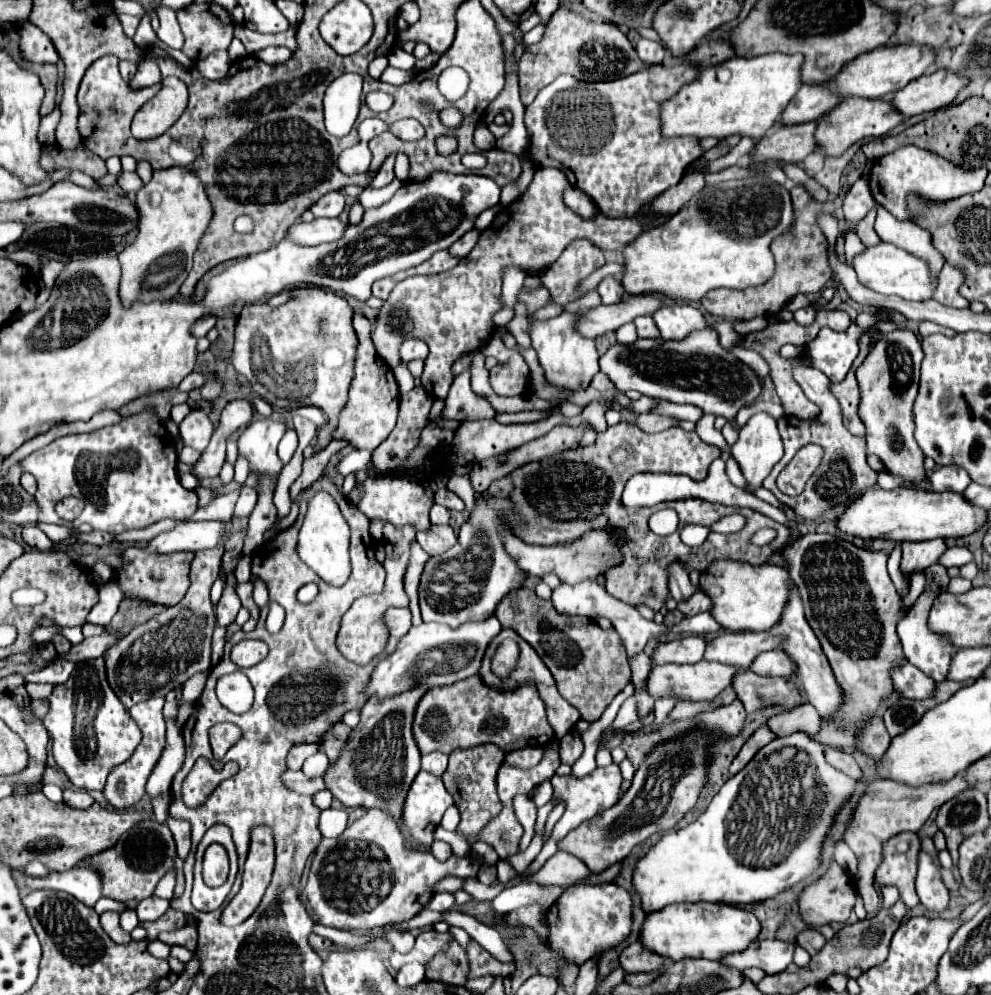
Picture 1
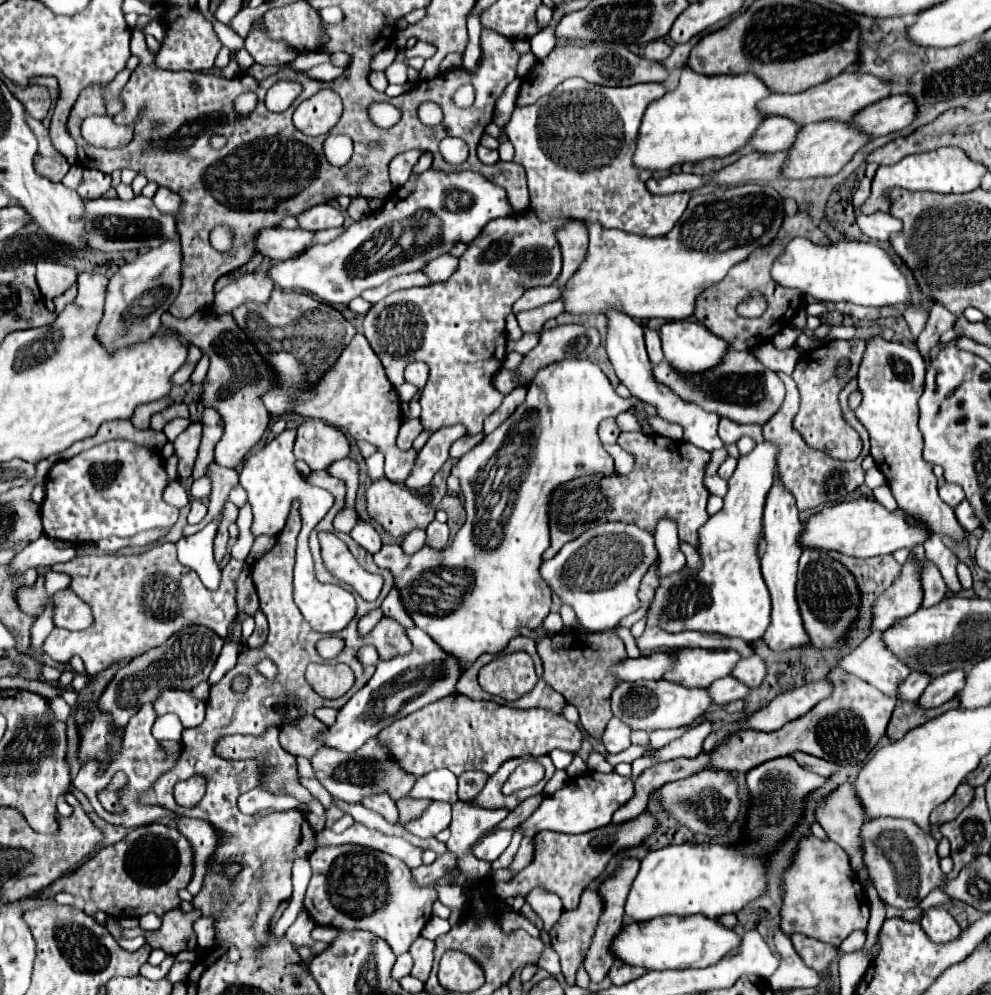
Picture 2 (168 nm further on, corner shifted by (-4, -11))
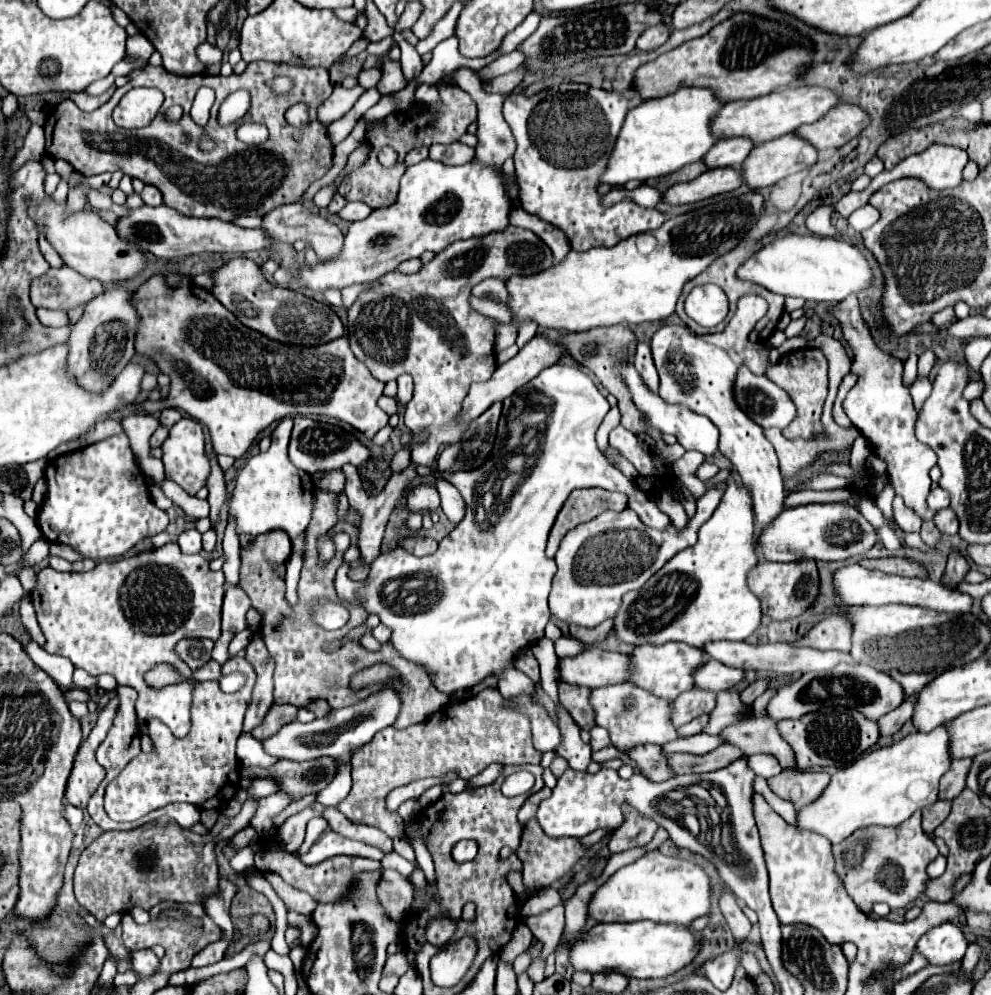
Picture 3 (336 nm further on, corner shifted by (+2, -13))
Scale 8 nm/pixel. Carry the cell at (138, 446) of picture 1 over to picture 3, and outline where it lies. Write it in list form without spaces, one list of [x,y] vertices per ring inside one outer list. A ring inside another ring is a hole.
[[[124,433],[52,459],[44,477],[48,493],[36,517],[42,537],[66,543],[88,559],[120,557],[138,541],[168,527],[168,515],[154,505]]]

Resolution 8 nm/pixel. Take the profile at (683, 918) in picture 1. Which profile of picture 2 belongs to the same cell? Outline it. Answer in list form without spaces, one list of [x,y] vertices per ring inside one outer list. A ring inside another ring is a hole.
[[[704,915],[690,917],[658,917],[650,921],[638,921],[624,927],[624,931],[614,939],[610,951],[614,951],[614,959],[622,963],[644,967],[646,971],[666,971],[666,969],[690,969],[690,967],[710,967],[720,961],[728,951],[740,945],[740,935],[732,929],[720,925],[716,919],[708,919]]]

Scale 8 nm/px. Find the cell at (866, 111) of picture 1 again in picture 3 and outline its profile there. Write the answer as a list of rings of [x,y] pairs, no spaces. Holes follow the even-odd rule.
[[[788,133],[784,137],[778,137],[774,141],[762,143],[756,149],[752,149],[752,155],[748,155],[746,163],[742,165],[742,169],[744,169],[744,183],[748,187],[752,187],[752,189],[770,187],[770,185],[776,185],[780,179],[784,179],[788,175],[800,173],[804,169],[810,169],[812,165],[816,165],[816,161],[818,161],[818,149],[810,141],[802,139],[800,135]]]

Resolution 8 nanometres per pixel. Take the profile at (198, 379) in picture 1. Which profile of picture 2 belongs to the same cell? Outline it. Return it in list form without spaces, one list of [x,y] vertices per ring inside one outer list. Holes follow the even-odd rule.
[[[158,399],[158,401],[152,401],[152,403],[140,405],[140,409],[134,413],[134,417],[130,421],[136,429],[148,429],[150,427],[150,417],[154,413],[166,409],[166,407],[168,407],[168,399]]]

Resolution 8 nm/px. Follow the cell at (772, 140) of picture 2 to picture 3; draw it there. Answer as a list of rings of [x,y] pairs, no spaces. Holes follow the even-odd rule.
[[[728,137],[716,143],[704,161],[708,161],[710,167],[740,167],[752,149],[754,143],[748,137]]]

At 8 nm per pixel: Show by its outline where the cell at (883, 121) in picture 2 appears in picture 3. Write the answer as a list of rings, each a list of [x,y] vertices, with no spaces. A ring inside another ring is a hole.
[[[842,103],[840,107],[834,107],[824,119],[820,119],[820,123],[798,127],[796,133],[804,135],[804,139],[808,139],[818,149],[830,149],[842,147],[850,139],[858,137],[868,125],[870,115],[862,107],[854,103]]]

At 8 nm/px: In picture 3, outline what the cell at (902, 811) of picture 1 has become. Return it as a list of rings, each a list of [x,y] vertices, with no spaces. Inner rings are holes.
[[[782,771],[778,777],[768,779],[770,789],[782,797],[794,803],[796,809],[802,809],[810,803],[814,803],[822,791],[830,785],[830,775],[826,771],[822,773],[800,773],[796,771]]]

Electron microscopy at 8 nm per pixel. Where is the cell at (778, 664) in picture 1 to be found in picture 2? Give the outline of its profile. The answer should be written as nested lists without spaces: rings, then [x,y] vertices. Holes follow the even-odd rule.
[[[758,655],[740,659],[738,665],[732,669],[732,677],[736,677],[740,683],[744,683],[750,689],[758,687],[762,683],[764,675],[766,675],[766,665]]]

